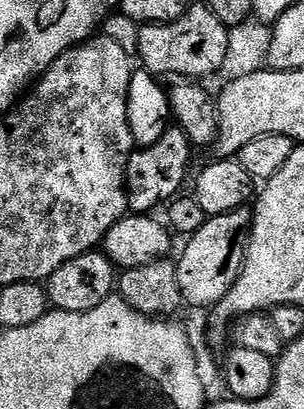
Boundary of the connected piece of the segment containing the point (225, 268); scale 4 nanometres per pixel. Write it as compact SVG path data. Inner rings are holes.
M243 205L235 212L227 212L223 216L206 217L203 228L188 235L186 242L189 243L182 248L181 255L175 258L181 301L186 307L194 306L197 310L208 311L219 305L227 292L231 292L245 266L245 247L249 244L252 228L253 211L248 205Z

